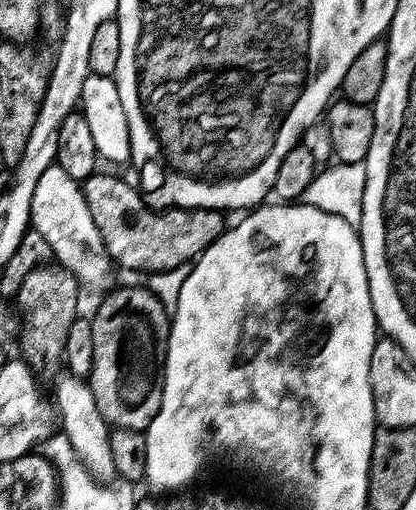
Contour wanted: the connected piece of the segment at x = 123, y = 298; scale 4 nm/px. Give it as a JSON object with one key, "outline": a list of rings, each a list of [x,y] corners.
{"outline":[[[145,285],[126,286],[123,290],[112,291],[99,304],[98,311],[92,314],[90,318],[90,323],[92,324],[92,372],[88,380],[92,388],[92,396],[96,396],[96,406],[100,408],[100,416],[104,416],[104,420],[111,427],[145,431],[146,427],[150,425],[150,421],[156,416],[156,412],[160,408],[160,400],[162,399],[162,371],[166,369],[166,349],[168,348],[168,340],[170,339],[171,321],[172,318],[168,313],[168,307]]]}

